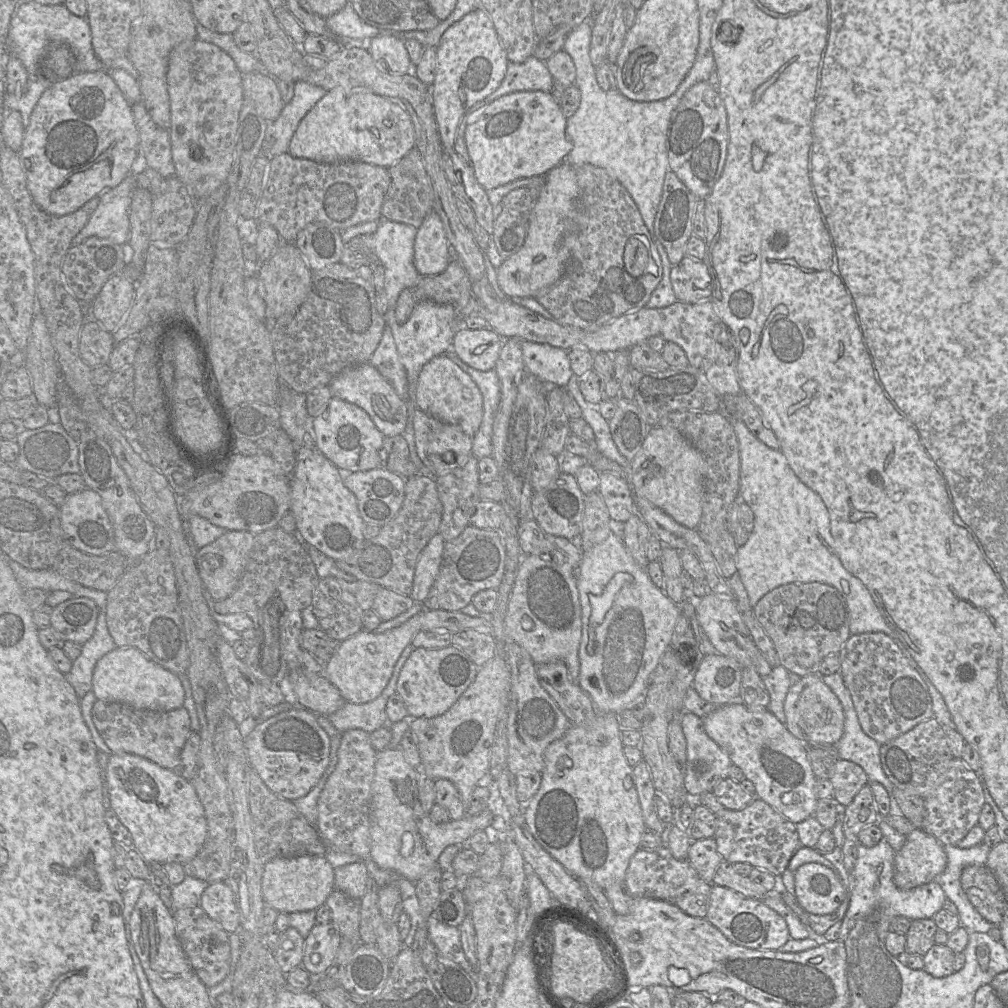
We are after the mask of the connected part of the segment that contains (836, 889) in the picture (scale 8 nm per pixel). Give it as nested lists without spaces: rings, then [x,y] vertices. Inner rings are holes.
[[[811,862],[794,872],[794,896],[806,912],[826,915],[838,909],[845,898],[845,889],[830,868]]]

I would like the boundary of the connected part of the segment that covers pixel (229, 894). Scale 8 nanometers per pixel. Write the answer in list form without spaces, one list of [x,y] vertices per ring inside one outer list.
[[[226,881],[209,884],[201,896],[200,906],[227,933],[238,932],[240,929],[235,895]]]

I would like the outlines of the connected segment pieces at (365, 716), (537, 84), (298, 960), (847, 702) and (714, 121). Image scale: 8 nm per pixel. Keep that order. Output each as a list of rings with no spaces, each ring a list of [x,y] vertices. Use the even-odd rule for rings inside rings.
[[[408,645],[404,649],[387,686],[375,700],[364,704],[345,702],[341,708],[327,716],[339,733],[351,729],[362,729],[371,734],[389,723],[386,714],[387,701],[397,693],[397,681],[400,672],[414,649],[415,647],[412,645]]]
[[[535,56],[529,57],[523,63],[508,63],[506,75],[500,86],[490,94],[479,107],[479,111],[494,100],[511,93],[522,91],[542,91],[549,93],[553,88],[551,76],[545,61]]]
[[[289,927],[281,933],[278,945],[271,951],[284,974],[302,966],[304,945],[305,939],[295,928]]]
[[[840,672],[822,676],[823,682],[837,696],[844,711],[844,733],[834,744],[837,758],[852,761],[861,766],[869,783],[878,782],[892,796],[894,785],[886,776],[880,759],[880,745],[862,729],[851,694],[844,684]]]
[[[707,81],[694,84],[673,111],[667,130],[668,167],[697,199],[706,199],[724,170],[728,156],[729,115],[720,95]]]

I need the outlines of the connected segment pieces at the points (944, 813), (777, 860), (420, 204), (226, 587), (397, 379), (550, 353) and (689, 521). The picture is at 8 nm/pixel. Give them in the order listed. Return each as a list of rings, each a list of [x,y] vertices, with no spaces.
[[[953,758],[939,777],[939,785],[924,799],[926,817],[918,829],[934,836],[942,845],[957,845],[978,825],[981,810],[986,803],[979,774],[967,767],[961,758]]]
[[[757,797],[744,809],[723,808],[715,816],[716,831],[713,838],[716,841],[717,852],[723,860],[731,864],[745,862],[752,867],[770,872],[778,879],[801,845],[796,825]]]
[[[414,148],[405,157],[388,168],[390,185],[381,207],[381,217],[392,222],[400,222],[418,229],[433,210],[434,192],[427,175],[424,161]]]
[[[227,530],[213,542],[198,548],[194,554],[195,564],[198,570],[203,588],[211,595],[213,601],[228,597],[237,587],[245,570],[253,546],[254,534],[245,530]]]
[[[389,325],[385,326],[381,341],[369,363],[390,383],[397,395],[406,401],[408,398],[407,373],[399,359]]]
[[[521,341],[521,349],[526,373],[536,376],[543,384],[566,387],[574,374],[568,350],[531,341]]]
[[[653,426],[629,465],[628,482],[634,496],[646,498],[677,523],[695,529],[701,519],[705,496],[703,454],[678,430]]]

